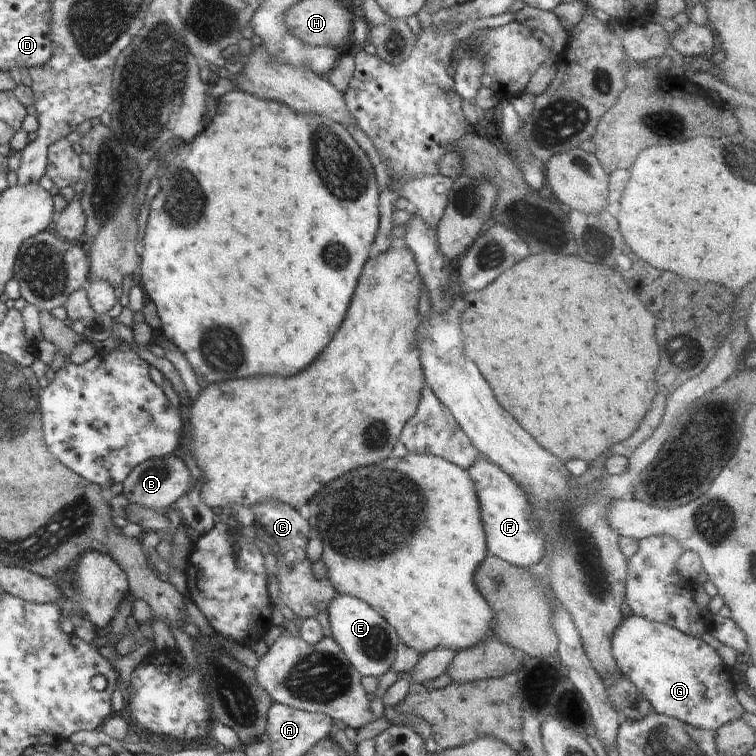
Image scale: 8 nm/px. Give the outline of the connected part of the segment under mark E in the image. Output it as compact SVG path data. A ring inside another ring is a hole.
M338 593L327 606L330 632L361 676L382 676L390 670L400 644L398 633L367 602Z

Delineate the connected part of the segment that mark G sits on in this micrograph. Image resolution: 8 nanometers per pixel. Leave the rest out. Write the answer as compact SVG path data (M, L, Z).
M638 615L623 618L611 638L611 649L619 672L637 688L640 698L648 700L652 710L659 715L677 718L696 729L716 731L722 725L740 719L744 710L738 702L731 668L720 659L714 650L700 637L684 634L681 630L664 623L657 623Z

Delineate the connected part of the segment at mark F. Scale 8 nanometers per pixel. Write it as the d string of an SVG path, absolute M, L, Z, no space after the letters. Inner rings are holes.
M480 456L467 471L477 488L481 519L487 538L487 549L494 556L525 569L542 560L545 547L543 531L537 528L537 523L531 516L526 493L505 472L502 472L497 464L485 461Z

